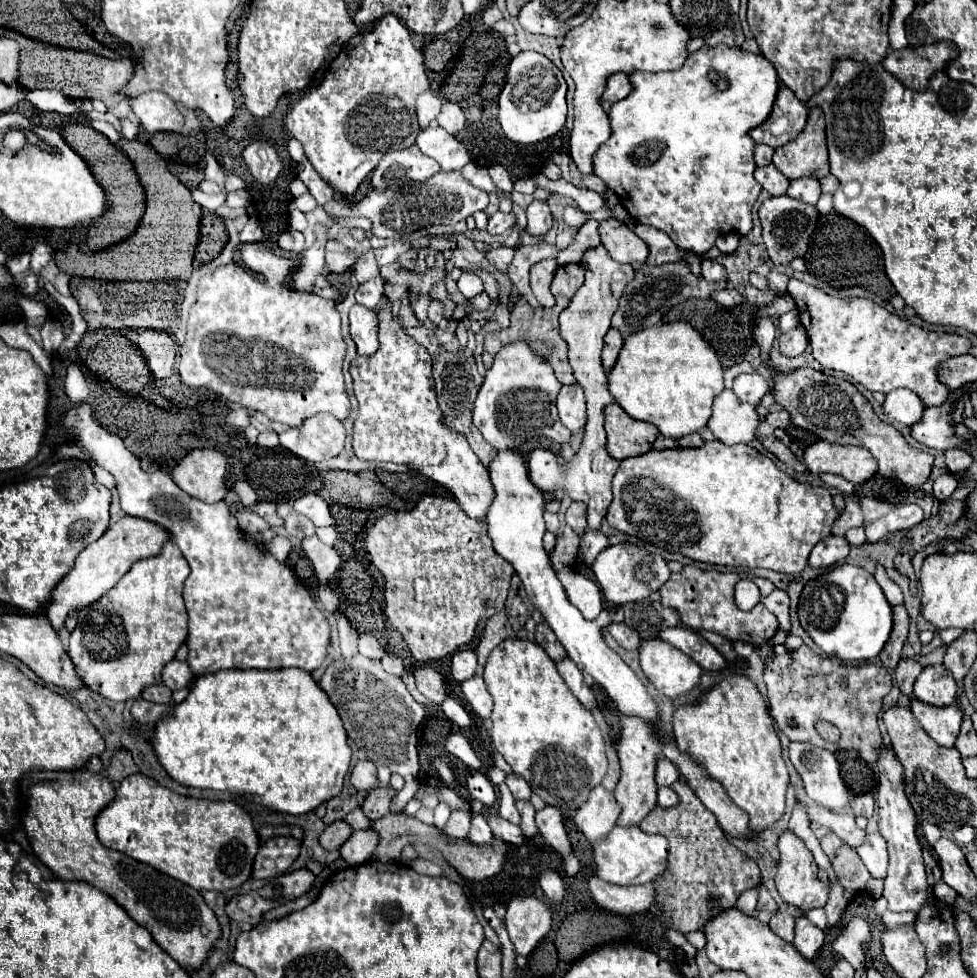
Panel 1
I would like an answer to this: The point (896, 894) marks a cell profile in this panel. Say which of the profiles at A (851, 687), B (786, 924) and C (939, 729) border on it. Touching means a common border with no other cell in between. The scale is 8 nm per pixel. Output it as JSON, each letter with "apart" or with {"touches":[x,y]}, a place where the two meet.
{"A":{"touches":[878,754]},"B":"apart","C":"apart"}

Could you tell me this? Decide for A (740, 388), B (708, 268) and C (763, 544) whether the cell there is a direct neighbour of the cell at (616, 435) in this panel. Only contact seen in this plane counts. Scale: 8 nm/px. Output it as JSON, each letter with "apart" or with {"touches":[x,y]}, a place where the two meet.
{"A":"apart","B":"apart","C":{"touches":[636,456]}}

